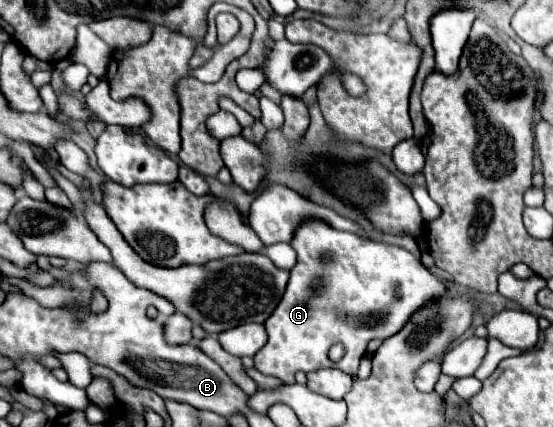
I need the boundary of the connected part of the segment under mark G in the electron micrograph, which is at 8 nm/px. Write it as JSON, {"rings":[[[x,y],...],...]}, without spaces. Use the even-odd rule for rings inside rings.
{"rings":[[[319,220],[303,222],[297,228],[291,246],[297,252],[297,264],[291,270],[291,278],[281,302],[265,320],[269,342],[255,354],[255,368],[265,376],[279,378],[283,384],[295,384],[295,372],[313,372],[333,366],[349,372],[349,376],[355,376],[359,360],[367,352],[369,340],[385,340],[393,336],[403,328],[411,314],[419,310],[421,304],[440,298],[447,292],[445,284],[439,282],[411,252],[399,246],[365,240],[353,232],[333,230]],[[333,344],[343,344],[345,348],[345,354],[339,362],[329,360],[329,348]]]}

